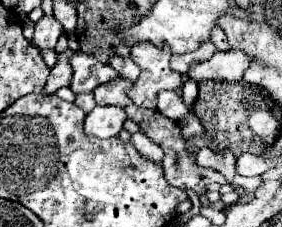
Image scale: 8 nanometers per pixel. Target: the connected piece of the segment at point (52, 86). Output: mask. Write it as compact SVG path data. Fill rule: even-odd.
M65 49L57 55L57 63L55 67L51 69L49 73L49 79L47 79L47 85L45 85L45 91L47 95L55 93L59 87L65 87L65 85L71 85L71 77L73 77L73 69L69 65L69 59L71 59L73 51L71 49Z

